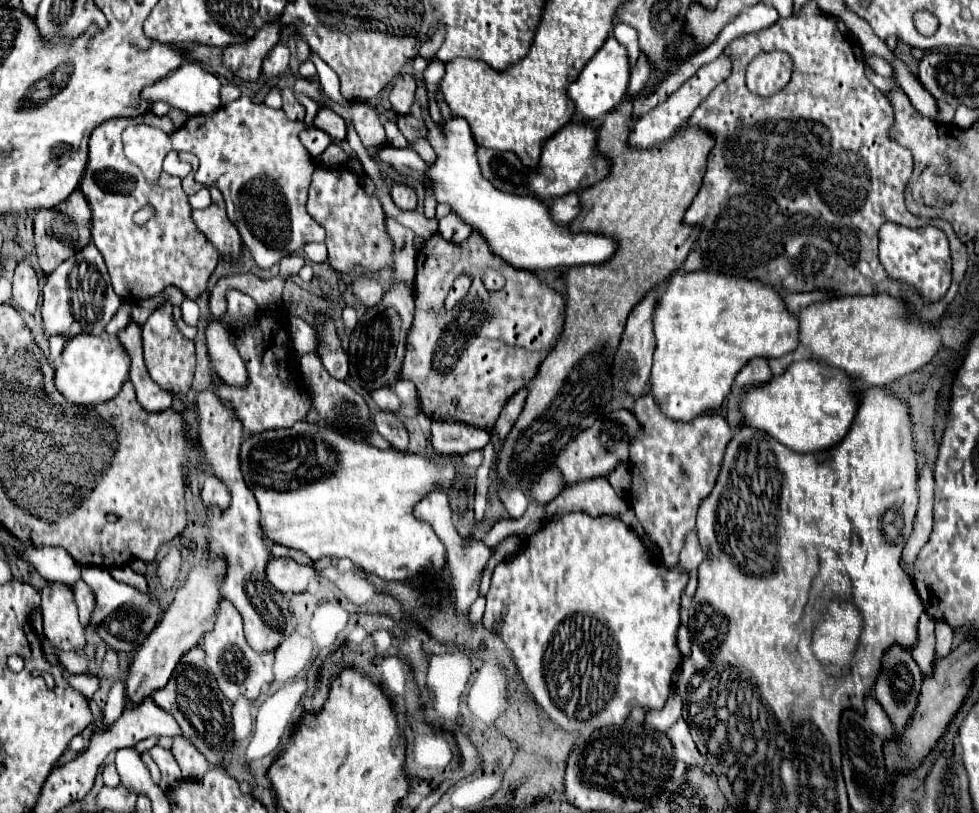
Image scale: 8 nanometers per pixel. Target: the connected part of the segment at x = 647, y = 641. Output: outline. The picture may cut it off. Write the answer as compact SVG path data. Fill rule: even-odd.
M567 513L565 517L557 517L547 521L537 533L527 537L525 547L511 555L509 559L501 561L491 575L491 587L487 591L487 607L483 615L483 625L493 631L493 625L499 623L499 633L495 633L513 653L513 659L517 663L519 675L525 681L529 693L533 699L541 705L541 709L547 713L547 717L559 725L565 731L581 731L583 735L591 735L595 729L601 729L605 725L621 725L633 707L641 705L645 709L661 709L671 695L673 689L673 673L681 665L681 651L677 647L677 629L679 629L679 609L681 609L681 595L687 585L685 569L679 565L671 569L671 583L659 581L661 569L657 563L655 569L655 557L647 551L641 537L635 535L631 527L627 527L619 517L603 515L603 517L589 517L587 513ZM507 609L503 619L499 621L501 611Z

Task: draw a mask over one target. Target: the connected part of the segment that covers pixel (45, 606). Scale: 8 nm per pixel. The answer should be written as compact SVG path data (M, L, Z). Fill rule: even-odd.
M47 583L41 589L43 629L51 645L71 651L85 647L85 627L77 617L73 587L65 583Z

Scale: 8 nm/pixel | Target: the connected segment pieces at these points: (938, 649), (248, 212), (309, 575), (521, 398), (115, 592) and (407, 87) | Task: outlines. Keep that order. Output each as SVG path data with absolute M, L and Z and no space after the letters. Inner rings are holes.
M941 621L935 625L935 655L937 657L943 657L943 655L949 655L951 653L951 641L953 641L953 631L951 627Z
M243 95L209 117L191 117L173 137L157 127L131 125L123 133L123 145L129 161L139 165L149 181L159 177L161 163L171 149L197 155L199 169L195 171L195 179L215 185L223 193L229 219L243 243L257 265L269 269L303 245L325 241L325 231L305 209L315 161L299 139L303 129L305 121L291 121L283 109L271 109L263 103L255 105Z
M271 559L267 565L271 585L281 593L301 593L307 589L317 571L309 565L299 565L293 559Z
M521 389L517 391L515 395L509 397L509 401L505 403L501 415L499 415L499 421L495 425L495 429L499 431L499 439L503 441L507 435L509 435L509 429L513 427L513 423L517 421L523 405L525 405L525 397L527 397L527 389Z
M95 565L83 567L83 579L93 587L93 593L97 597L97 605L95 605L95 611L93 611L93 617L91 617L91 625L97 627L97 635L111 649L131 653L159 625L159 621L161 621L159 601L153 595L143 593L143 591L131 587L131 585L115 581L107 569L101 569L101 567L95 567Z
M403 75L403 77L397 77L393 89L391 89L391 105L393 109L399 113L399 115L407 115L411 111L411 105L415 101L415 89L417 89L417 83L411 75Z

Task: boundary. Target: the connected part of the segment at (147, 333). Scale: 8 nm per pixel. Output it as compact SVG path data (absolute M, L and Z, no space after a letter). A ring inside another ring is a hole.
M163 303L159 305L143 325L143 345L145 345L145 365L149 369L151 379L171 391L171 393L185 393L191 387L193 373L195 373L195 345L185 339L175 321L173 321L173 305Z

